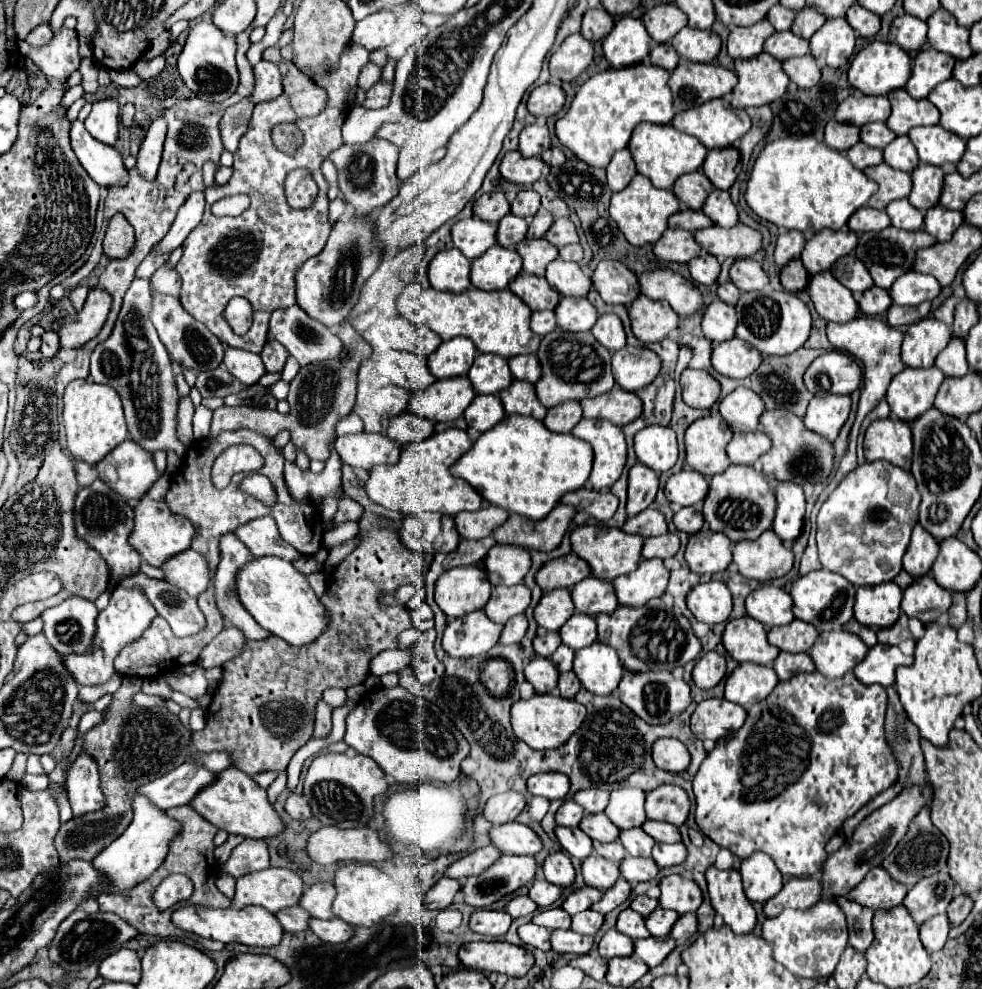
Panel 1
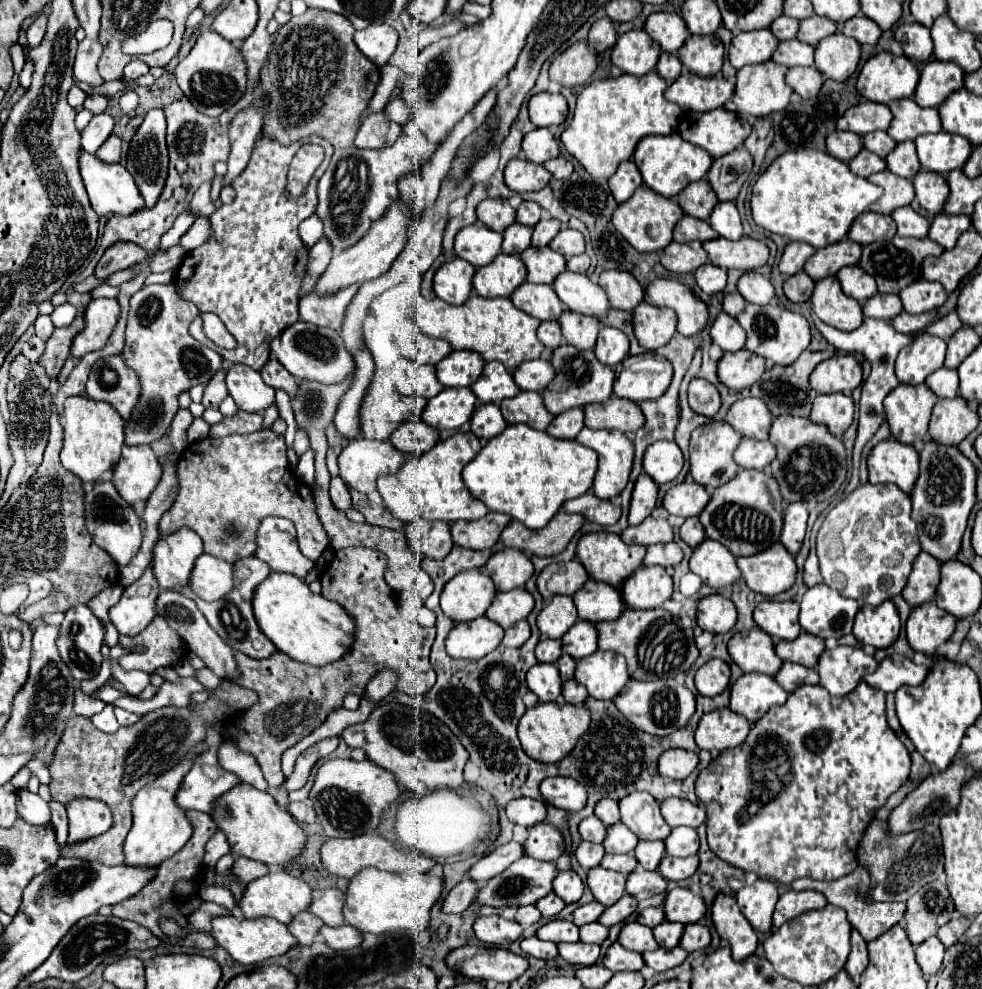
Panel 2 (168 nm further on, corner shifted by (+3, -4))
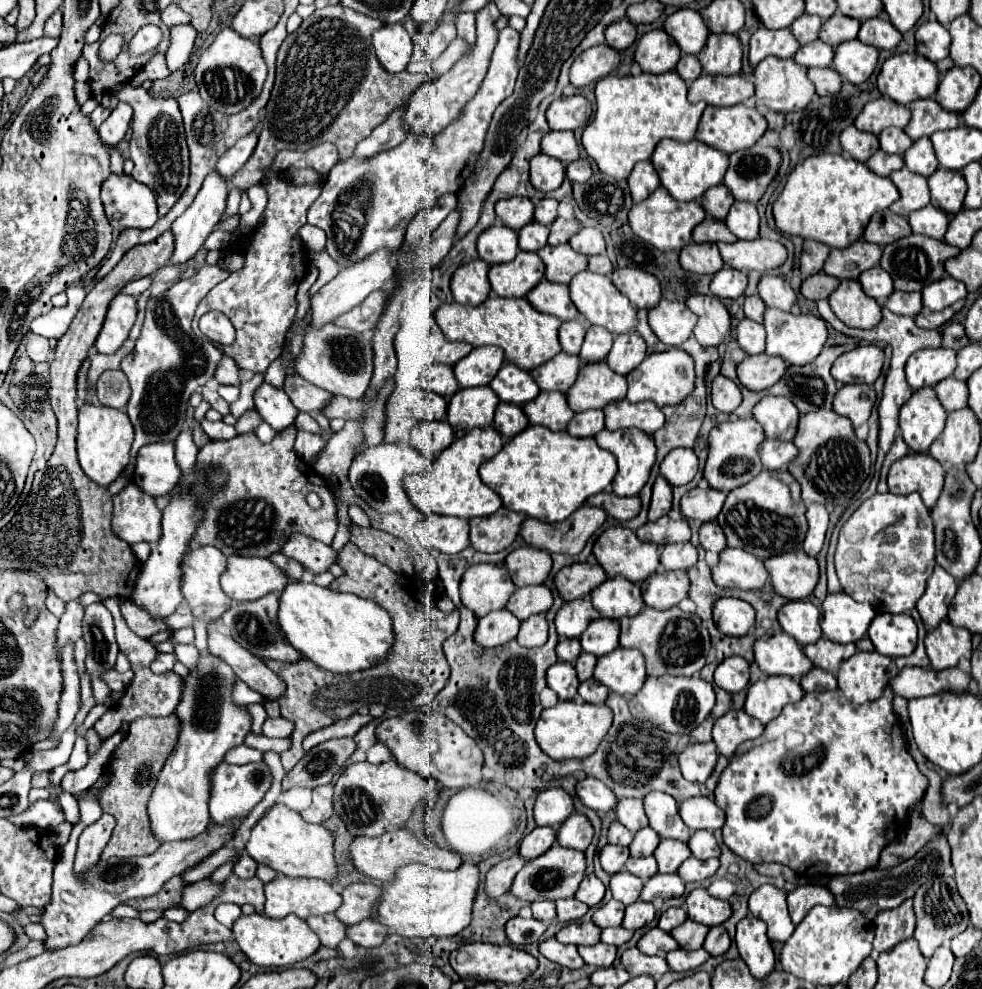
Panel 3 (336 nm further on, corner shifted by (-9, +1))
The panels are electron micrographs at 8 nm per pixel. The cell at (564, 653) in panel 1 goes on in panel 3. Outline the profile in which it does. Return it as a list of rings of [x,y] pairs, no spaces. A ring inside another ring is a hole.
[[[581,652],[581,656],[579,656],[577,662],[575,662],[577,676],[579,676],[581,682],[585,682],[585,680],[589,680],[589,678],[593,676],[593,668],[595,668],[595,664],[597,664],[597,656],[587,654],[587,652]]]

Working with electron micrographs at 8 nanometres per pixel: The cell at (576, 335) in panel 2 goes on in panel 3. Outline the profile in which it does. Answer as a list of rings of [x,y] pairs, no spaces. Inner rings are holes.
[[[589,326],[587,336],[585,336],[585,342],[583,342],[583,348],[579,352],[579,358],[585,364],[605,362],[611,346],[613,346],[613,334],[609,334],[601,326]]]

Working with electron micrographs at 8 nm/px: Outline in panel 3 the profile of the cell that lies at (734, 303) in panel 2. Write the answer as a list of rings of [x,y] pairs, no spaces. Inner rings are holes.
[[[749,296],[745,298],[745,316],[749,320],[755,320],[755,322],[763,322],[763,312],[765,312],[765,304],[759,296]]]

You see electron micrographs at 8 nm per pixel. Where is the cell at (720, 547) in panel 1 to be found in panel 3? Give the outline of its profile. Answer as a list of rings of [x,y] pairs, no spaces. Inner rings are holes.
[[[725,548],[719,554],[719,566],[713,568],[713,580],[721,588],[761,590],[769,580],[769,572],[753,554],[741,548]]]

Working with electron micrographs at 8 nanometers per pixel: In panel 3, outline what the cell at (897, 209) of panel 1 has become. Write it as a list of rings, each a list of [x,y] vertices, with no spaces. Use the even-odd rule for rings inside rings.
[[[929,204],[927,208],[913,212],[913,216],[909,216],[909,224],[913,228],[913,234],[925,234],[925,236],[941,240],[947,232],[949,216]]]

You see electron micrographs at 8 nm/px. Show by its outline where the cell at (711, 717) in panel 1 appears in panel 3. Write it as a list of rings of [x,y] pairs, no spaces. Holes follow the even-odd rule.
[[[729,710],[713,726],[713,742],[725,758],[731,758],[737,746],[745,740],[761,736],[763,724],[751,718],[745,710]]]

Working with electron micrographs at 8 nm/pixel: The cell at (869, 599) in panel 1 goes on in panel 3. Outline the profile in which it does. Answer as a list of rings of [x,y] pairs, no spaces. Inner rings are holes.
[[[879,614],[869,628],[869,638],[875,650],[889,658],[909,656],[917,646],[917,624],[907,614]]]

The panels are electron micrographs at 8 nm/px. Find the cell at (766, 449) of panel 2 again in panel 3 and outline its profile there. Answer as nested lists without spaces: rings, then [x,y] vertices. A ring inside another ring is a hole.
[[[767,440],[761,446],[759,454],[761,454],[761,462],[767,470],[781,470],[797,456],[797,446],[793,442]]]

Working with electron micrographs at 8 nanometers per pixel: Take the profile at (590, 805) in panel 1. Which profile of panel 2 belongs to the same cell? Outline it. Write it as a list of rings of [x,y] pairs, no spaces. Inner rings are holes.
[[[601,799],[597,801],[595,805],[595,815],[605,823],[605,825],[613,825],[619,821],[619,807],[617,807],[617,801],[613,799]]]

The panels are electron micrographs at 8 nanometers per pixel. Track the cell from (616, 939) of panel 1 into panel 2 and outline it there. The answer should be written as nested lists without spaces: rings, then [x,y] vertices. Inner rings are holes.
[[[615,941],[607,949],[607,953],[601,961],[611,971],[639,971],[643,967],[643,957],[639,953],[633,953],[629,949],[621,947],[619,941]]]

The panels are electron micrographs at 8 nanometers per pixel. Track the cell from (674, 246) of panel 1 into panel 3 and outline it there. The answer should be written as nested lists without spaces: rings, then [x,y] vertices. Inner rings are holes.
[[[691,242],[681,250],[681,266],[683,270],[689,270],[689,272],[713,276],[723,268],[723,260],[717,250],[717,244]]]

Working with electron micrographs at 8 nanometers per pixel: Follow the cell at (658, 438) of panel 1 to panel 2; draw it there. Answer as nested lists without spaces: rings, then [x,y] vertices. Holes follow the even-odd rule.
[[[655,441],[645,449],[643,469],[655,483],[673,481],[683,467],[683,453],[675,441]]]

